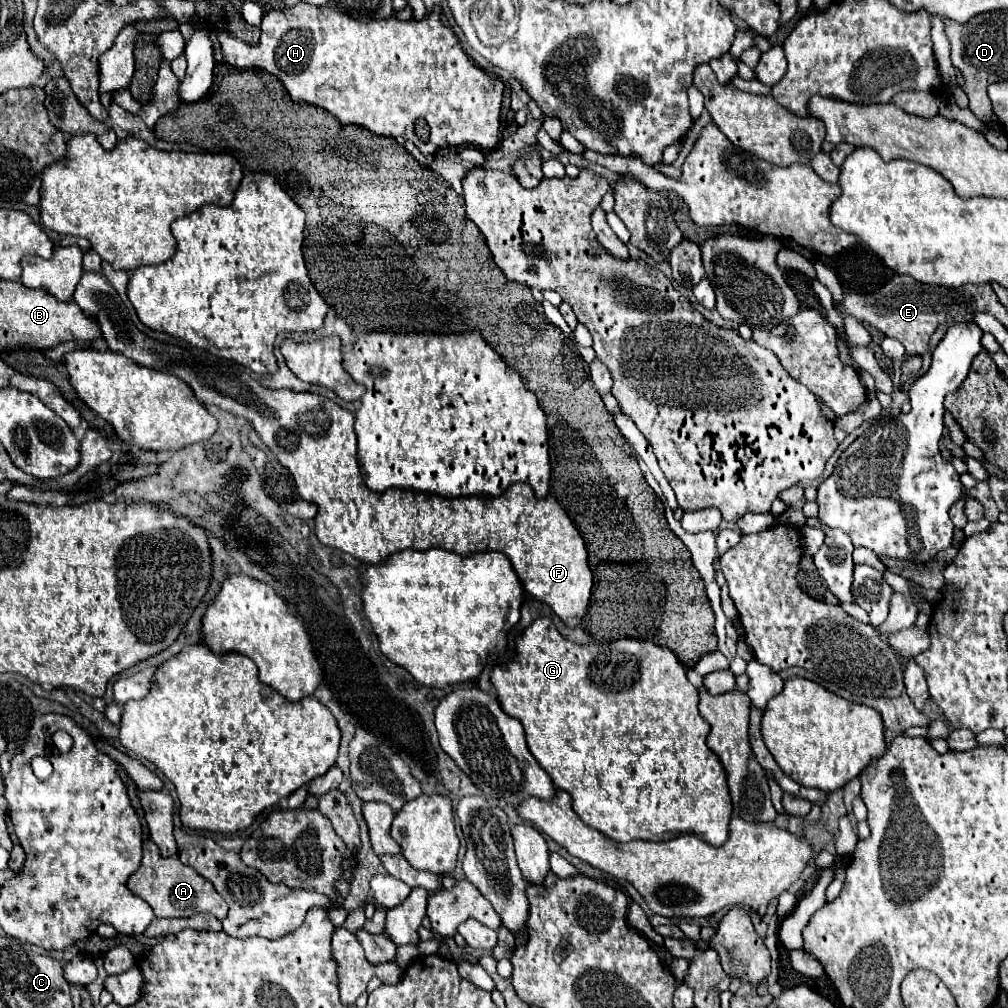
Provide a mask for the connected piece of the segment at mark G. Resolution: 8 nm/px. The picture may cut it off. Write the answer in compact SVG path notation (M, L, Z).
M542 617L540 621L536 619L528 629L524 629L522 635L516 637L516 657L508 663L494 665L490 671L490 679L494 679L496 699L502 707L502 711L522 723L530 753L540 763L540 767L550 775L552 783L570 793L572 807L586 825L602 831L610 839L622 841L622 843L634 841L634 839L668 841L682 833L692 833L696 837L702 837L702 841L706 841L714 847L720 847L728 839L732 803L730 803L730 793L728 793L728 785L726 785L726 773L724 773L718 757L706 745L710 725L698 713L698 689L688 681L684 665L678 661L678 657L668 647L660 647L660 645L654 645L652 641L636 641L636 639L578 645L578 643L564 639L552 621L548 617Z

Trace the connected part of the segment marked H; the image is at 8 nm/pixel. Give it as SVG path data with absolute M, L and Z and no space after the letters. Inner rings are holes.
M298 3L290 9L284 9L284 11L266 11L262 15L262 37L260 37L260 43L256 47L232 37L224 27L216 27L216 33L218 33L218 41L220 41L220 47L222 47L222 55L224 55L224 63L236 67L236 69L262 69L262 71L268 71L272 73L274 77L278 77L282 81L282 85L286 87L288 95L292 97L294 103L308 103L308 105L316 105L316 107L322 107L326 109L328 113L332 113L336 119L340 119L342 123L354 123L354 125L360 125L368 131L372 131L374 135L382 135L382 137L394 137L394 139L410 139L414 141L414 145L424 153L424 155L432 155L436 149L440 147L448 147L448 145L470 145L470 147L476 147L480 145L484 151L490 151L498 145L498 127L500 127L500 107L502 107L502 93L504 93L504 81L496 75L486 75L484 69L480 69L466 53L464 49L460 47L456 35L452 33L452 29L448 29L442 21L440 21L440 9L436 7L432 13L428 13L422 21L400 21L396 17L390 17L390 19L380 19L380 21L368 21L368 23L362 23L362 21L356 21L340 11L334 11L330 7L316 7L316 5L310 5L310 3ZM424 117L430 125L430 139L424 143L420 141L420 137L416 135L414 131L414 123L416 119Z

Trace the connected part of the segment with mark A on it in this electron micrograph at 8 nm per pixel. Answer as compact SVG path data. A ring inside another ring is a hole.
M144 841L142 845L142 863L136 873L130 875L126 881L126 887L142 897L154 911L156 917L192 917L196 913L212 913L220 921L228 913L226 901L218 895L212 883L208 883L202 875L198 875L192 867L182 865L176 855L172 857L162 857L154 841Z

